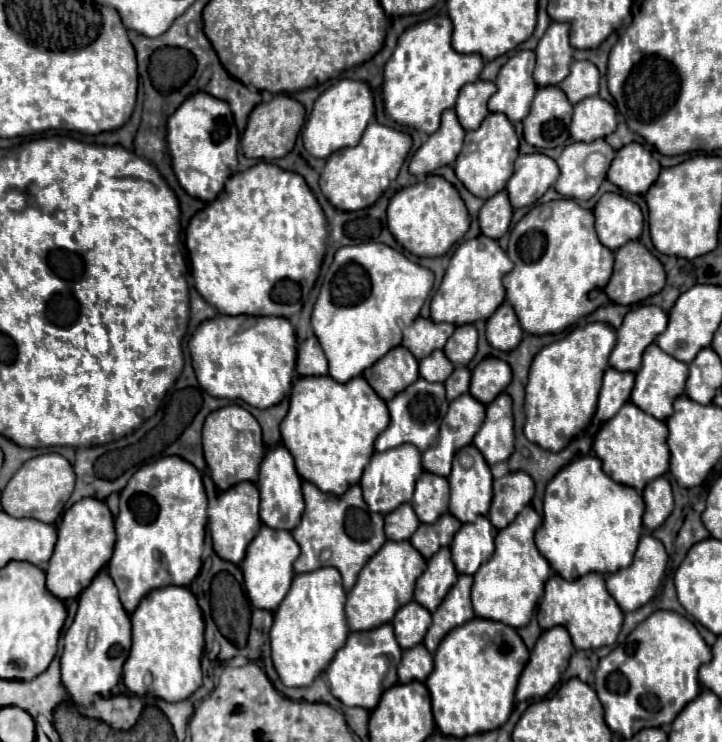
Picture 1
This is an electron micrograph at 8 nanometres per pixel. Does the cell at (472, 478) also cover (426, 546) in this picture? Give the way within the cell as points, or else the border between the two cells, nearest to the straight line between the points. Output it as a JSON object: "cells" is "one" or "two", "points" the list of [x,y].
{"cells":"two","points":[[448,513],[452,516],[455,516],[461,523]]}

